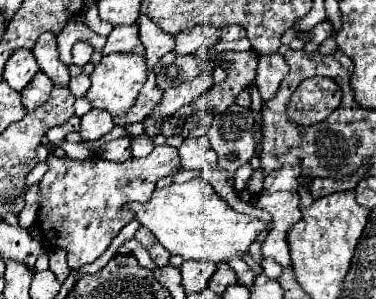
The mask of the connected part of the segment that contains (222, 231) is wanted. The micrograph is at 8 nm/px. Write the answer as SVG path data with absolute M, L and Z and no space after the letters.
M201 176L183 184L171 184L157 188L149 202L129 202L121 210L131 210L135 220L155 234L157 242L171 254L179 254L185 260L205 258L209 262L227 262L233 256L243 256L249 244L265 228L263 220L235 212Z

